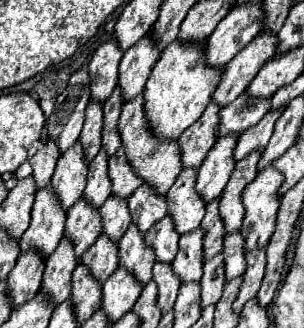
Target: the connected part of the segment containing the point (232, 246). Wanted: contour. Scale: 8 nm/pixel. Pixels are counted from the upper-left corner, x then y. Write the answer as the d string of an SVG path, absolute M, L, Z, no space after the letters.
M231 233L231 237L225 237L225 275L227 279L243 275L243 269L247 269L245 253L243 253L243 235Z

